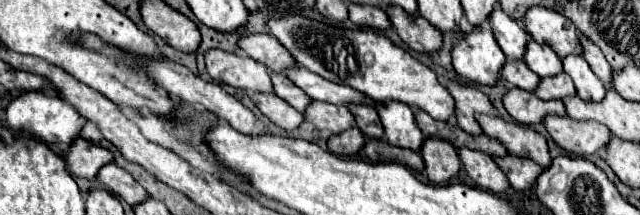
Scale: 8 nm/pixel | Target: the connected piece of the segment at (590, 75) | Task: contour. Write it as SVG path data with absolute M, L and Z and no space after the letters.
M579 55L565 57L563 59L563 71L573 79L573 83L577 87L577 95L581 99L599 101L607 93L603 83L595 77L595 73L591 71L589 63L583 57L579 57Z

